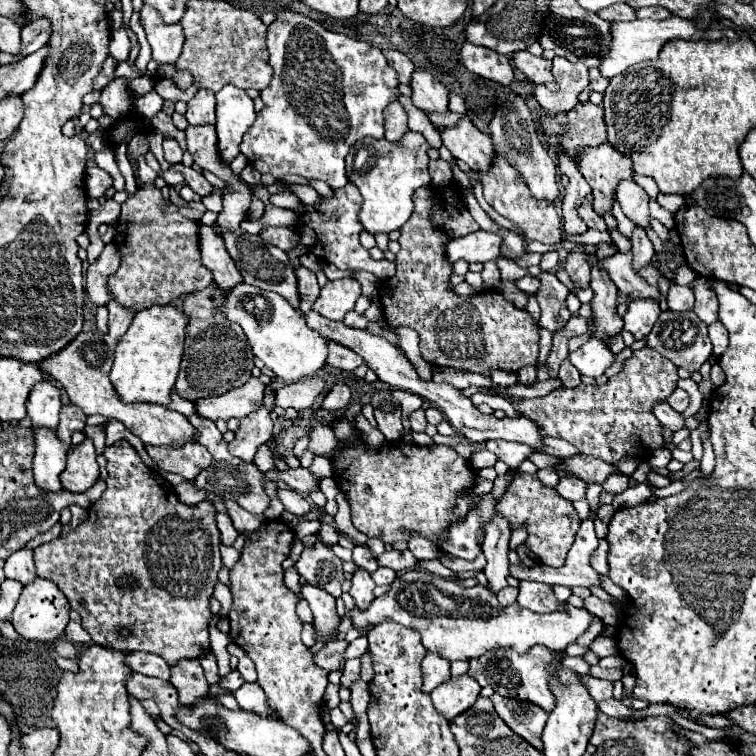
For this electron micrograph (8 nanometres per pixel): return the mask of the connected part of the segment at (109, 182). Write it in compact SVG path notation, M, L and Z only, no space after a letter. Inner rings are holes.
M87 168L85 170L85 190L89 198L101 198L113 186L113 178L109 172L101 168Z

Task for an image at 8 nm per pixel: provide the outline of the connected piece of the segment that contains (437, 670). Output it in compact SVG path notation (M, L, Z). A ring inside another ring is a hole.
M427 652L423 658L423 692L431 692L443 680L449 680L449 662L439 652Z

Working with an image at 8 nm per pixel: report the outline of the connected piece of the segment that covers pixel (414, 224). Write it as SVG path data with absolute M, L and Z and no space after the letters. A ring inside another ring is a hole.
M419 188L419 190L415 192L415 212L413 212L411 220L401 228L401 238L399 238L401 250L399 250L397 260L395 260L395 264L397 264L397 274L395 274L393 278L387 278L387 280L381 282L381 298L379 298L379 300L381 300L381 308L383 308L385 318L387 318L391 324L405 324L405 326L411 326L411 328L415 328L415 330L419 332L419 336L421 336L421 354L423 354L423 358L425 358L429 364L437 364L437 366L443 366L443 368L465 370L465 372L479 372L479 374L483 374L483 376L489 376L489 370L493 370L493 368L507 370L507 372L517 372L517 370L523 368L523 366L529 366L529 364L535 366L535 362L537 362L537 350L539 350L539 348L537 348L537 342L539 342L539 326L537 326L537 322L533 322L533 316L531 316L527 310L515 308L515 306L513 306L511 302L507 302L507 300L503 298L503 294L497 292L497 290L485 290L485 292L479 292L479 294L475 294L475 296L457 296L457 294L453 292L453 288L451 288L451 284L449 284L453 266L451 266L451 262L447 262L447 252L445 252L445 246L451 242L453 236L451 236L449 232L443 232L441 228L437 228L437 226L431 222L435 202L437 202L437 192L435 192L435 190L431 190L431 188Z

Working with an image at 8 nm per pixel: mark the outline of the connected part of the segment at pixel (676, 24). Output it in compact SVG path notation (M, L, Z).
M671 16L667 20L631 20L631 22L613 22L611 24L611 42L609 42L609 52L605 54L599 70L603 78L613 78L621 72L625 72L629 66L639 64L639 62L649 62L655 60L659 50L663 48L665 42L673 40L673 38L681 38L681 40L699 40L699 38L707 38L707 40L719 40L721 36L729 38L729 40L737 40L737 30L727 28L721 22L713 22L709 30L701 30L697 28L697 24L693 20L683 20L677 16Z

